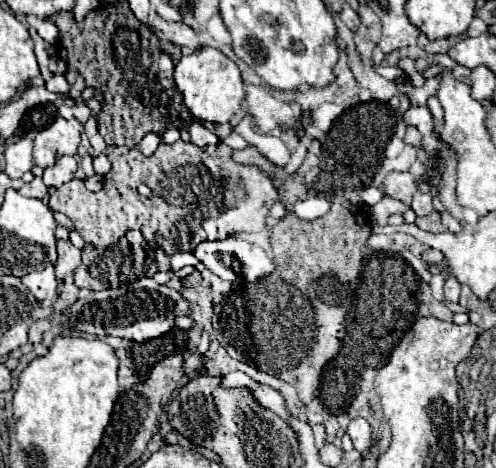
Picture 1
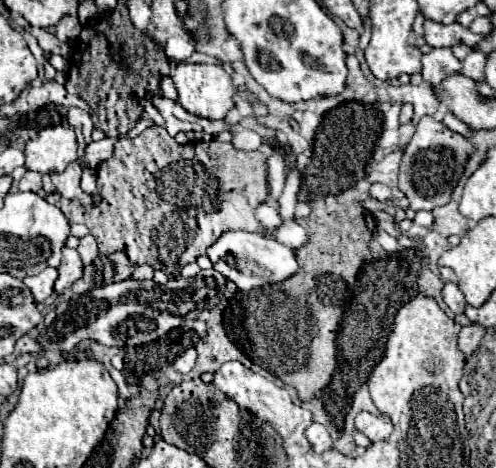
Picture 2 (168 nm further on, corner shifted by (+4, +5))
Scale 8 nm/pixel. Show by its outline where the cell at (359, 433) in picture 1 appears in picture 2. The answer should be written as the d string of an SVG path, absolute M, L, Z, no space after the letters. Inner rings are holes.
M361 411L355 417L355 429L361 431L371 441L381 441L391 435L393 425L389 423L389 419L385 419L385 415L371 415L371 413Z

